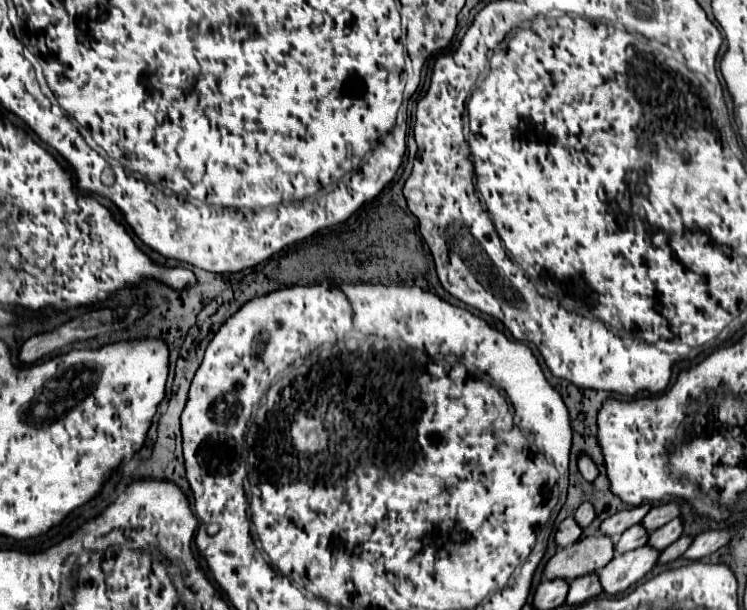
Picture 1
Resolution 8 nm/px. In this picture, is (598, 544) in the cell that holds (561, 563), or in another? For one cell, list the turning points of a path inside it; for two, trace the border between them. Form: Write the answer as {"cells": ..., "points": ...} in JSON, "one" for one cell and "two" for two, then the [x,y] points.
{"cells":"one","points":[[579,558]]}

